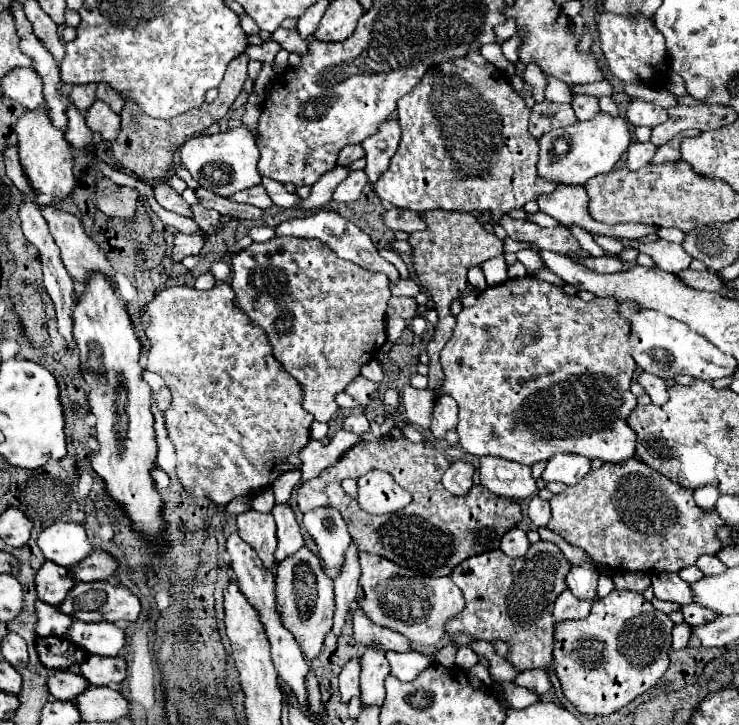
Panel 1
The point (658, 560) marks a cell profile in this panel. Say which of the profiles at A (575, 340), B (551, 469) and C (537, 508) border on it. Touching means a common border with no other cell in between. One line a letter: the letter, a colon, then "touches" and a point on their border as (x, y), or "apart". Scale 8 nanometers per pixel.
A: touches (619, 461)
B: touches (580, 480)
C: touches (550, 512)

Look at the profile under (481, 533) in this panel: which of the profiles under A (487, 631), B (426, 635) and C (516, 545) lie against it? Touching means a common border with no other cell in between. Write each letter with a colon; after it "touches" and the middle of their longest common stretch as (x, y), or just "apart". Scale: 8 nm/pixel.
A: touches (471, 556)
B: touches (403, 566)
C: touches (504, 534)

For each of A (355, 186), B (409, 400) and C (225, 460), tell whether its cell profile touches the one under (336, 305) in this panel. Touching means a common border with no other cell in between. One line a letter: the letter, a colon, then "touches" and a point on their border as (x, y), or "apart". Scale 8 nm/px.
A: apart
B: apart
C: touches (271, 350)

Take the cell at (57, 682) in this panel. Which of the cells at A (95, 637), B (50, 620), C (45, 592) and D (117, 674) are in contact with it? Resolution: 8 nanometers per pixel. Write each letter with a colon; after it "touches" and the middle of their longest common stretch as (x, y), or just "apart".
A: apart
B: apart
C: apart
D: touches (81, 677)

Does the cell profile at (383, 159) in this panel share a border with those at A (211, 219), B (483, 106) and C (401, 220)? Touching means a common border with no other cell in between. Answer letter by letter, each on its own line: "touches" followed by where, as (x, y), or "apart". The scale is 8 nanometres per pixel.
A: apart
B: touches (394, 154)
C: apart

